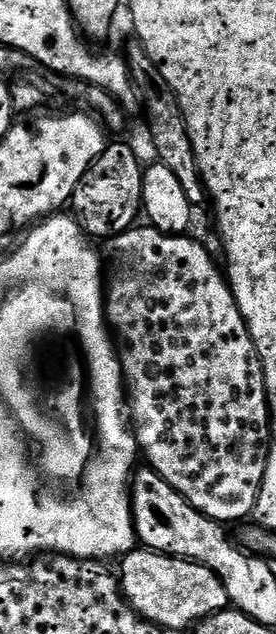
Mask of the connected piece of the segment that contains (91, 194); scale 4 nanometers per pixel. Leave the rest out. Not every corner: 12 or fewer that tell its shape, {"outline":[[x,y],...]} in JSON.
{"outline":[[112,141],[85,172],[74,217],[92,239],[140,221],[143,172]]}

